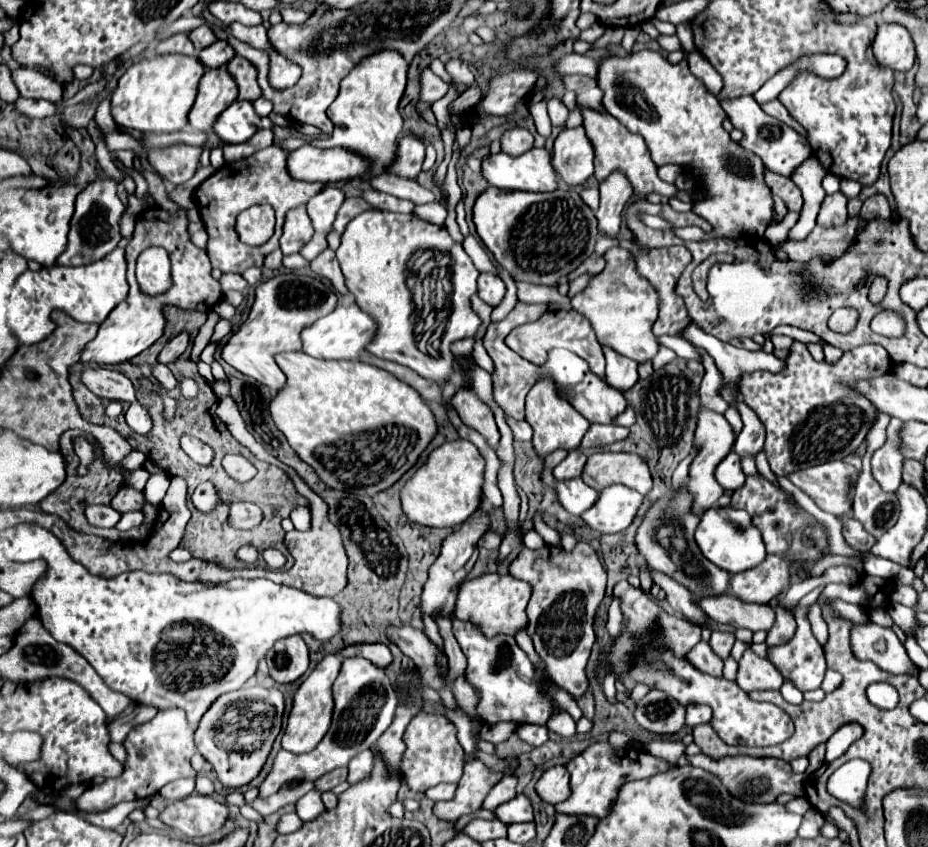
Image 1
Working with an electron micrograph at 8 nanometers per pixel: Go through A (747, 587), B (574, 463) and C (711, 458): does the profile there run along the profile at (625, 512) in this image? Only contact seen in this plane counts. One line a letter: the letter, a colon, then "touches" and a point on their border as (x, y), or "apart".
A: apart
B: apart
C: apart

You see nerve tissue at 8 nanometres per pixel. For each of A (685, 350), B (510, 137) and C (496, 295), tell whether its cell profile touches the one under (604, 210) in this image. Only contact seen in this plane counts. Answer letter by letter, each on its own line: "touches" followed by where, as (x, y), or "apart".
A: apart
B: apart
C: apart

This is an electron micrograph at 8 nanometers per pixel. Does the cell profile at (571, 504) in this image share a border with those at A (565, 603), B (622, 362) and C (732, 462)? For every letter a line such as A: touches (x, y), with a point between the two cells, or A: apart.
A: apart
B: apart
C: apart

